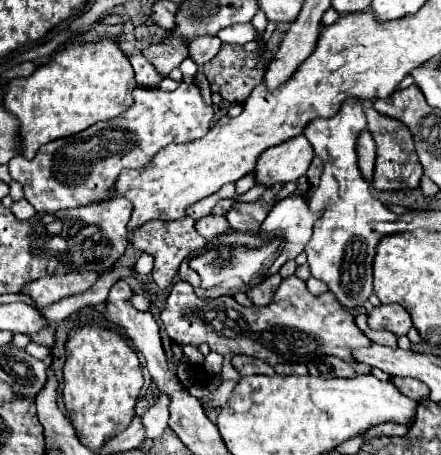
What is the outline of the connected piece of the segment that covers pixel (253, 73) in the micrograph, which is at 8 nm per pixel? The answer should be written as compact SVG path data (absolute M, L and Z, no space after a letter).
M221 45L219 53L203 65L203 73L207 75L213 93L219 93L225 101L231 103L243 103L249 97L249 93L263 81L265 67L261 55L249 53L241 45Z

